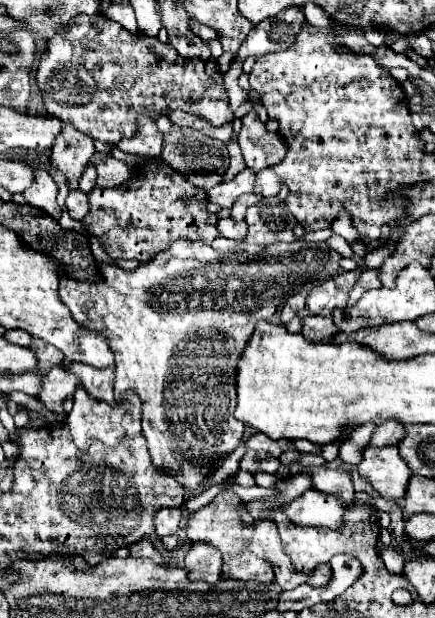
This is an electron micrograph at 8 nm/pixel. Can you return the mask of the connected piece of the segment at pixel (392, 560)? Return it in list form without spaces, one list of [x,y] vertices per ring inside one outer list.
[[[391,551],[391,553],[387,553],[385,565],[387,565],[387,569],[393,571],[393,573],[401,571],[401,567],[403,567],[403,555],[401,555],[401,551]]]

